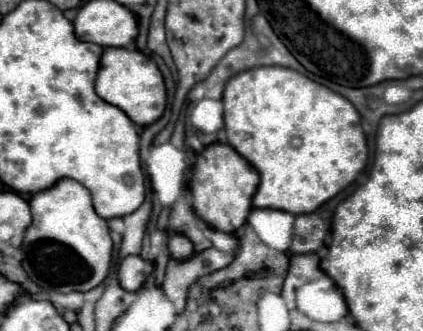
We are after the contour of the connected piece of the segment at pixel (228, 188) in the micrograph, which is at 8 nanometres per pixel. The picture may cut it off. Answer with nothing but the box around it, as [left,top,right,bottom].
[190,145,260,233]

